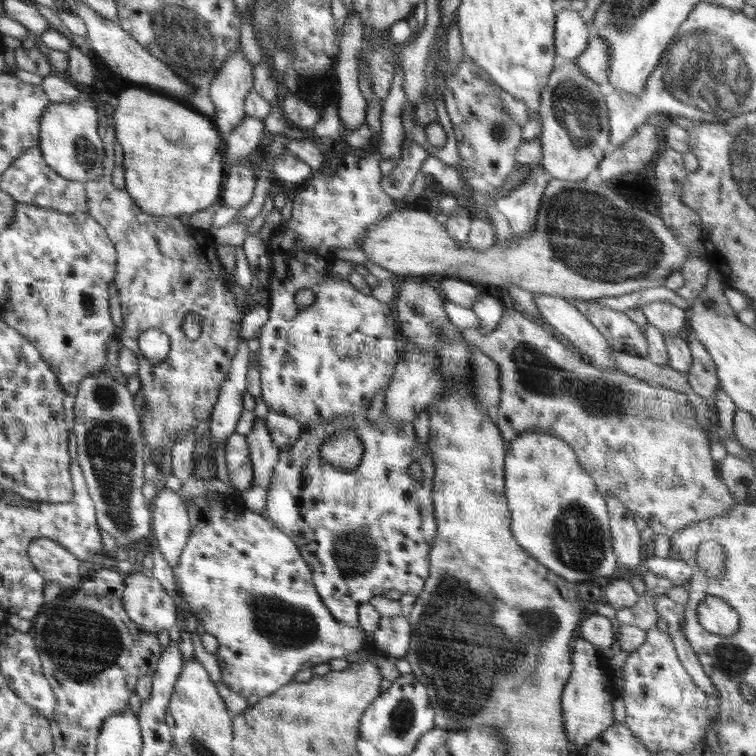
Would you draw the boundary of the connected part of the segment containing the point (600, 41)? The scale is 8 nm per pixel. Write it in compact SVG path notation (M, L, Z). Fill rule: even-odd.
M598 35L589 38L586 50L574 61L576 66L580 68L580 72L590 78L596 86L607 86L608 82L608 66L610 66L610 47L608 41Z

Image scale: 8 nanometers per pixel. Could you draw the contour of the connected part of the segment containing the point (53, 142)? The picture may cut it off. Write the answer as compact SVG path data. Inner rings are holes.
M86 100L51 103L40 118L39 149L49 167L76 182L98 180L104 174L104 145L98 129L98 112Z

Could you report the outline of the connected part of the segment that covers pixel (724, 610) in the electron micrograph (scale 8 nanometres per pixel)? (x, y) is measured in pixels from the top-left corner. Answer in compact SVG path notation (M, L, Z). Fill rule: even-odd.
M708 595L698 604L697 618L702 628L720 636L731 636L739 628L739 614L717 596Z

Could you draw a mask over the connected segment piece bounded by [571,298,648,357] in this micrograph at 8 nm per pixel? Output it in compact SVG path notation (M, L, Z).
M572 298L571 302L598 329L612 350L648 357L648 342L642 328L626 313L602 308L598 299Z

